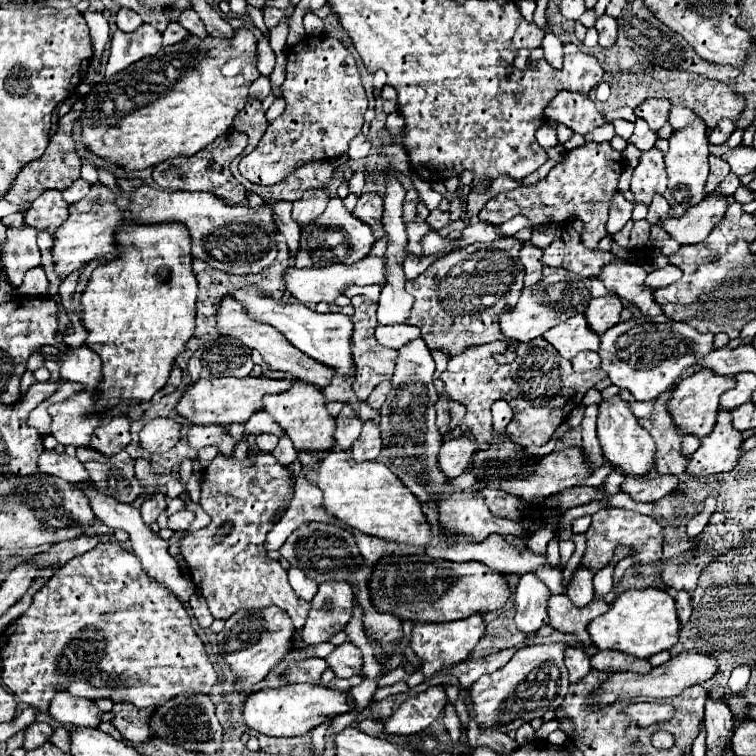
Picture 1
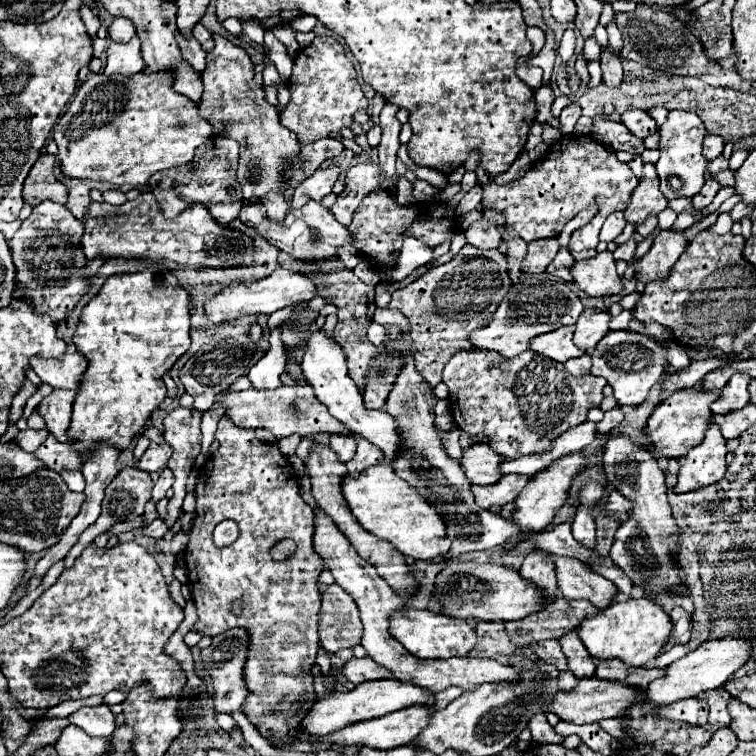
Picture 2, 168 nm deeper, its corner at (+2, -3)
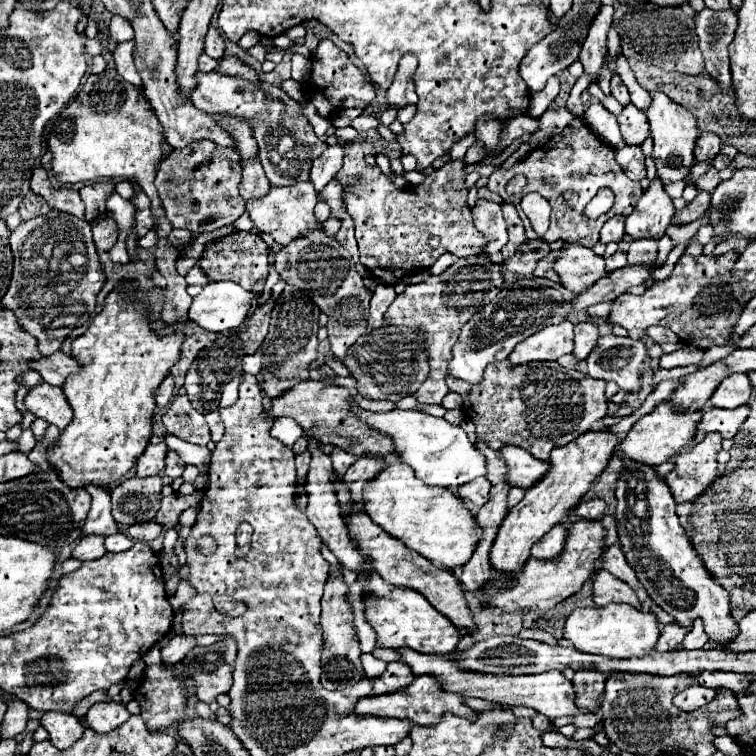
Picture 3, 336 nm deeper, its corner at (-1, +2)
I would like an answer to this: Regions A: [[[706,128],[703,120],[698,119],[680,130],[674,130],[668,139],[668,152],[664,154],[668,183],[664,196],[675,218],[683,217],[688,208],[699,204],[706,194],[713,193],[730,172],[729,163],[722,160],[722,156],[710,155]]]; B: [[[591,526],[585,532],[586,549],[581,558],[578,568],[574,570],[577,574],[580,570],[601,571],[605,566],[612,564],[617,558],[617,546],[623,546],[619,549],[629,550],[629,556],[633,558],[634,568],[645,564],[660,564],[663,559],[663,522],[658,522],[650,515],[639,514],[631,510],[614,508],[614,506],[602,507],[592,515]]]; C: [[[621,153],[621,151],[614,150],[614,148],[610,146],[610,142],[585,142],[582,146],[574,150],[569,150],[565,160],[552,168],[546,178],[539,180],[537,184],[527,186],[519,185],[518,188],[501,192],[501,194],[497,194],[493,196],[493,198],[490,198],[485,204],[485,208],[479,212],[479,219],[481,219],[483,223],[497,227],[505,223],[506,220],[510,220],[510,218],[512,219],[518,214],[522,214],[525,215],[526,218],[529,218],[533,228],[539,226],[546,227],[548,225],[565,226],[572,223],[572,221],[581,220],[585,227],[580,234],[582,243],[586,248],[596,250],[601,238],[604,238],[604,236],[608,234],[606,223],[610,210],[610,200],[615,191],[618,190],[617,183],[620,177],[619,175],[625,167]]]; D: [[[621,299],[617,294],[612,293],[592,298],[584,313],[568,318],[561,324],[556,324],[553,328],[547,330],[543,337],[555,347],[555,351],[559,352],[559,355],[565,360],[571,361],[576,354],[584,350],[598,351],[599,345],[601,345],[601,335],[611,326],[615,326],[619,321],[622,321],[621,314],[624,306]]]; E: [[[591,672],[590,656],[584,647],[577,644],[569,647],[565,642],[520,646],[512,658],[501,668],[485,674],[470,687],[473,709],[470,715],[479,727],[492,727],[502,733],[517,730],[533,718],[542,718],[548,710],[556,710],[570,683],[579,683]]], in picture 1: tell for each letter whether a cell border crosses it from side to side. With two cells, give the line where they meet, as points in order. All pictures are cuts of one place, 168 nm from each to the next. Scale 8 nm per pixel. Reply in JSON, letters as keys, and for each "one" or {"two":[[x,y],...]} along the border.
{"A":{"two":[[710,155],[707,158],[709,172],[705,185],[706,193]]},"B":"one","C":"one","D":{"two":[[584,313],[586,322],[600,335]]},"E":{"two":[[570,647],[563,657],[563,663],[570,682]]}}

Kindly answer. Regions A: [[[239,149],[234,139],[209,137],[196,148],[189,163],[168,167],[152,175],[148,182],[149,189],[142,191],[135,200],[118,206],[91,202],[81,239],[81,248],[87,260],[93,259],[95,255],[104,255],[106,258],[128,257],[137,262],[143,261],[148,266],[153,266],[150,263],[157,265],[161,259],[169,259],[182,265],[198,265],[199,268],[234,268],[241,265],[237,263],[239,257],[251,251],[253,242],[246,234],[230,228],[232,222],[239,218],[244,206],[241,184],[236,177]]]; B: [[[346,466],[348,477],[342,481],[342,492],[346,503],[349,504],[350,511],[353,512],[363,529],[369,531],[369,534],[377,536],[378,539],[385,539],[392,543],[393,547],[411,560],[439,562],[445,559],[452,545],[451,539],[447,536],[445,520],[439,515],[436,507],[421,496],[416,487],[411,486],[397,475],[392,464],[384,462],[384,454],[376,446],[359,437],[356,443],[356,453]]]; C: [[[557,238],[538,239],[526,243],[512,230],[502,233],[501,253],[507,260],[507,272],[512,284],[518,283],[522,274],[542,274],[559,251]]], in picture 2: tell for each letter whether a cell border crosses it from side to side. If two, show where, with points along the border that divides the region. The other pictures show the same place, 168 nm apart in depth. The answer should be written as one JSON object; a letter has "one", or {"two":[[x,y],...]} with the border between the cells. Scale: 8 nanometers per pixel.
{"A":{"two":[[149,189],[166,218],[174,218],[187,207],[199,203],[221,225],[229,226]]},"B":{"two":[[383,462],[366,467],[356,475],[348,476]]},"C":{"two":[[528,244],[525,256],[521,261],[520,271],[522,273]]}}

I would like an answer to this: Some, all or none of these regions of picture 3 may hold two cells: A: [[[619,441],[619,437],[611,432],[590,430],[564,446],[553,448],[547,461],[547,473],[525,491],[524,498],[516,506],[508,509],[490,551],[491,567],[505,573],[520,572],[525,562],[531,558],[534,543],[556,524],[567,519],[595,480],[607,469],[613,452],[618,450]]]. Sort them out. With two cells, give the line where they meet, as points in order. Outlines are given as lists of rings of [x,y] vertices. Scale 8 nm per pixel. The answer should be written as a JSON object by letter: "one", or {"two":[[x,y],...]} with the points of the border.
{"A":"one"}

